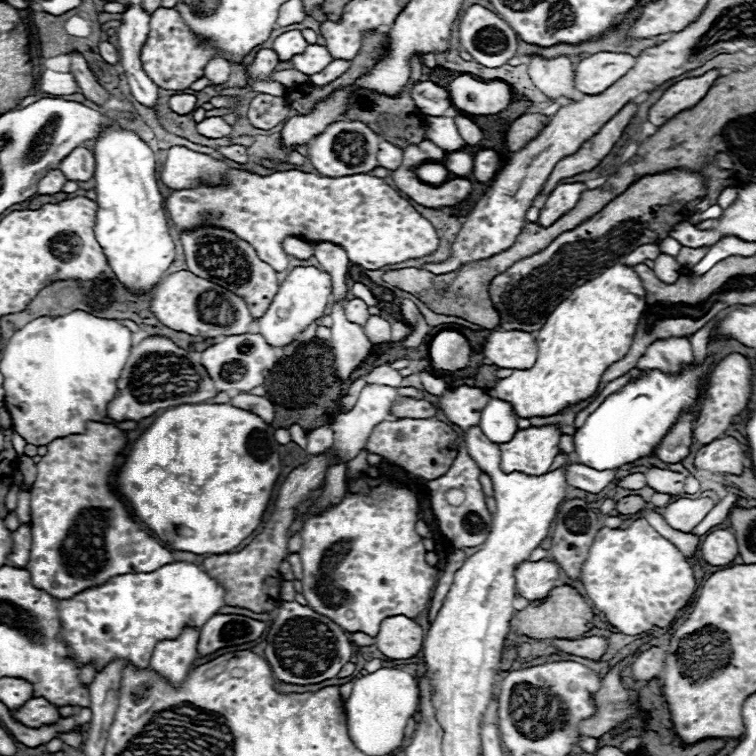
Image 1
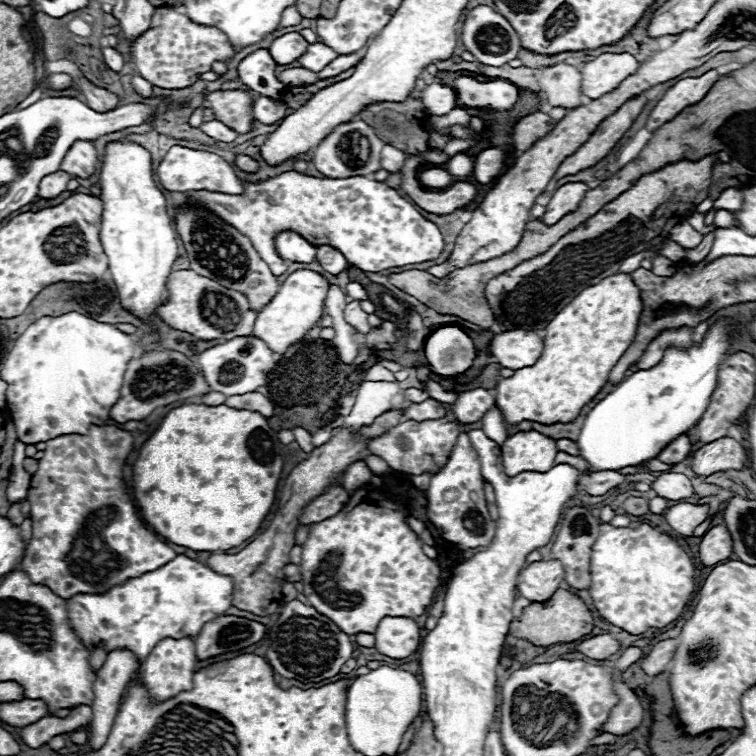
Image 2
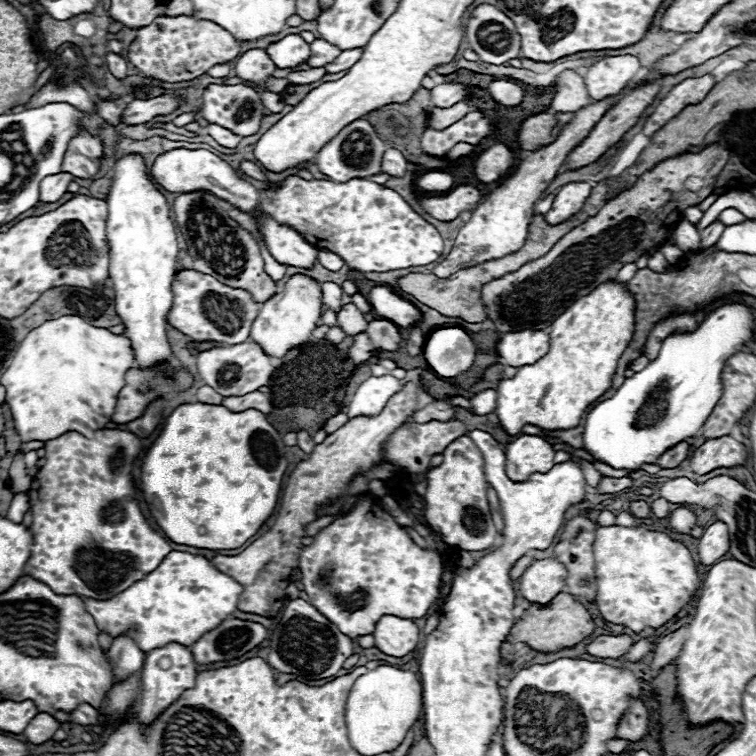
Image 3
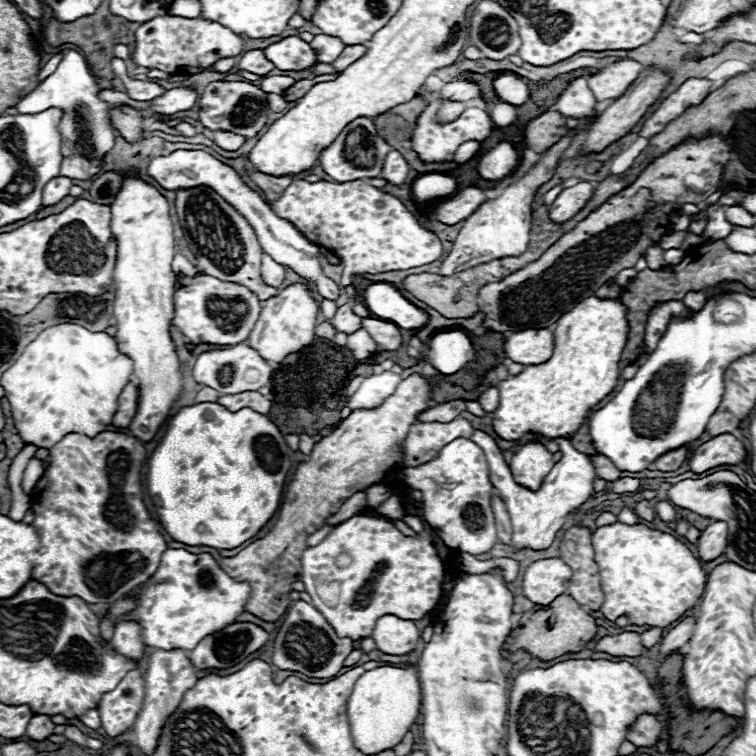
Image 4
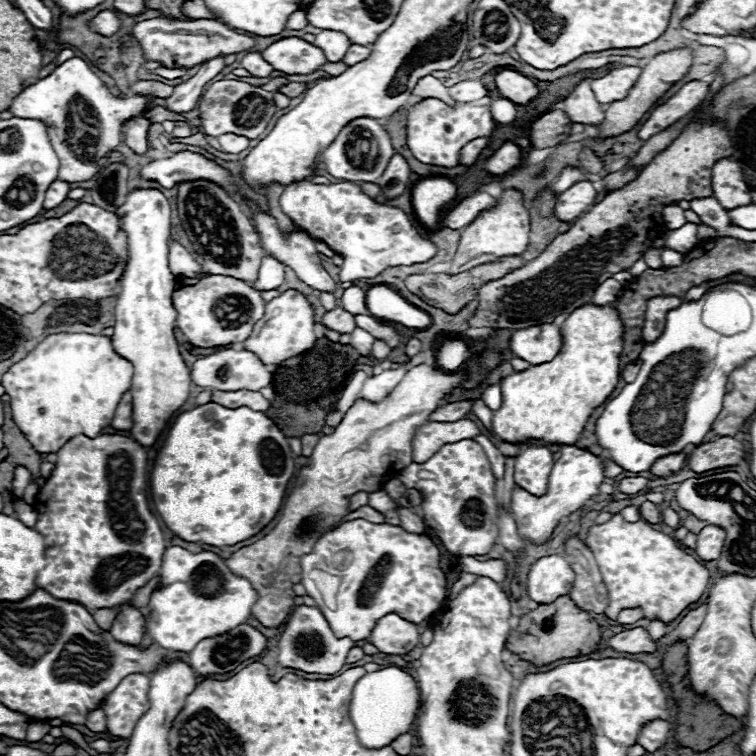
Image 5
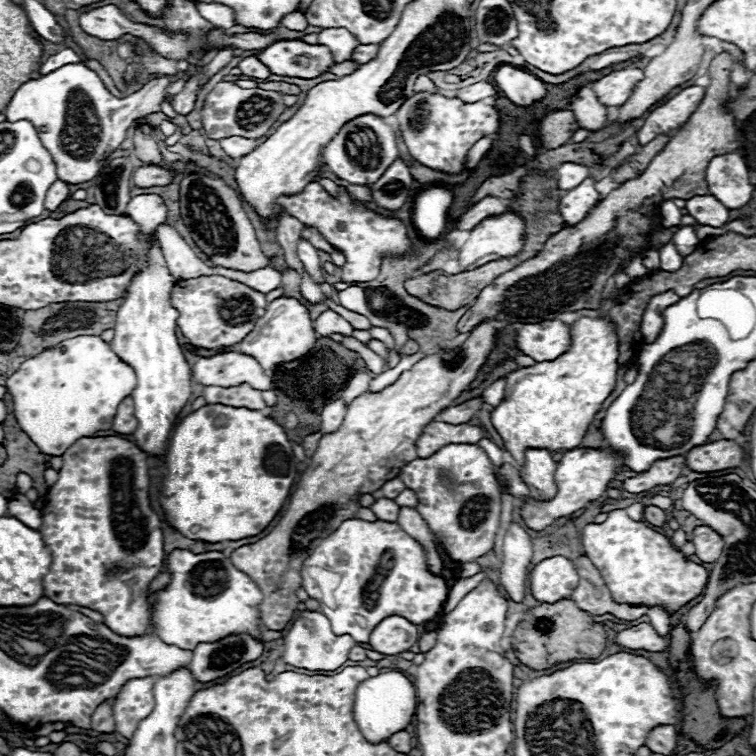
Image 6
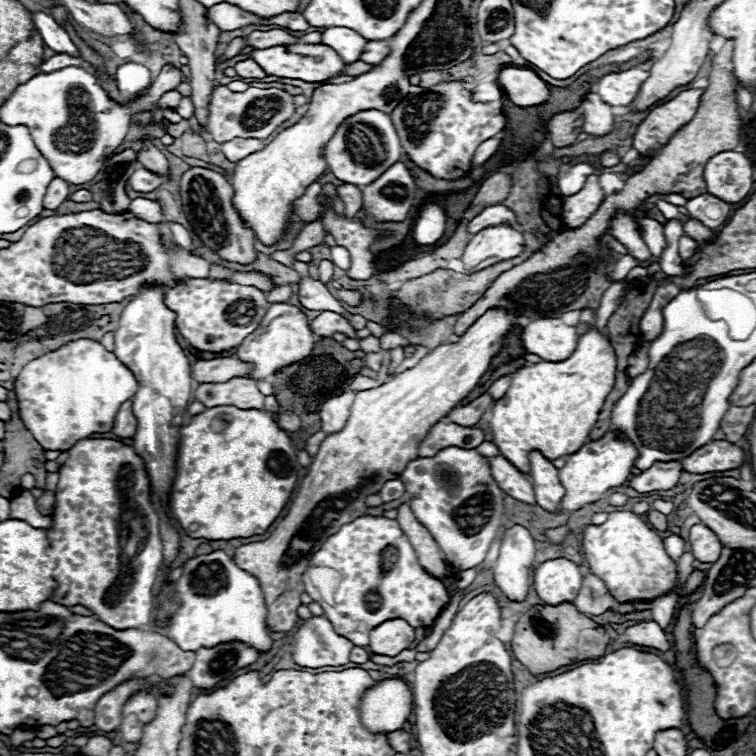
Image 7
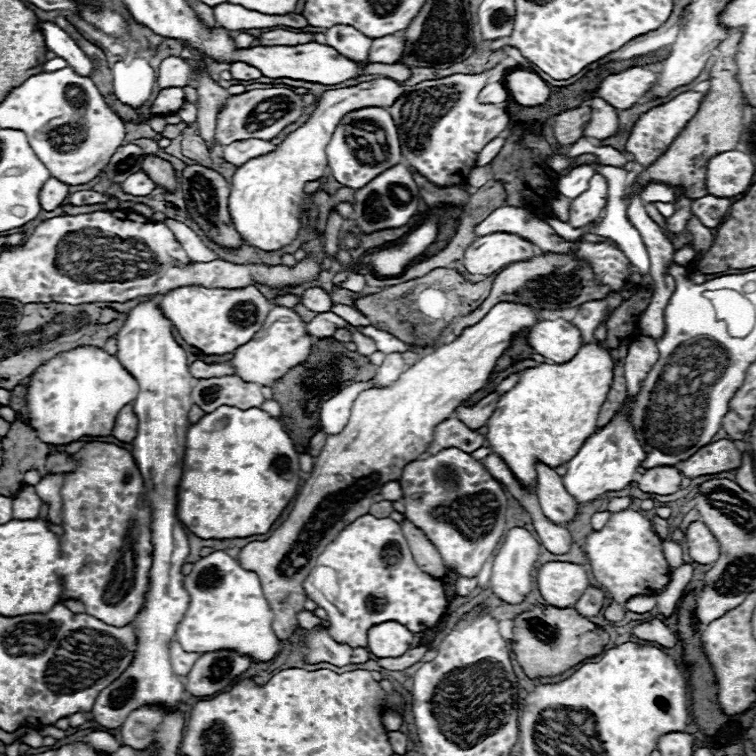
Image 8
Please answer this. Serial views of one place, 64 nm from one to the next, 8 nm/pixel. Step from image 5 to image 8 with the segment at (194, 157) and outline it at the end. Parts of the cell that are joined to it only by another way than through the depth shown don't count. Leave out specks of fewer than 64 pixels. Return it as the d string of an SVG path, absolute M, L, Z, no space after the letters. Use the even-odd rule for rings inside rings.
M140 170L134 176L128 176L126 182L120 184L120 188L122 188L122 192L132 194L132 196L146 196L156 188L156 184Z

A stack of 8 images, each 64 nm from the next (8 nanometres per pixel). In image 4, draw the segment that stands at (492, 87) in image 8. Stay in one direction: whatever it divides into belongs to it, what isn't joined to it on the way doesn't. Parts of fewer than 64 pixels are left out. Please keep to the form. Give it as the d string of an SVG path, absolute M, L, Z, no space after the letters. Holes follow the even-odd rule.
M456 80L450 84L444 84L442 88L442 96L454 102L466 102L472 98L480 96L480 86L476 82L468 82L468 80Z

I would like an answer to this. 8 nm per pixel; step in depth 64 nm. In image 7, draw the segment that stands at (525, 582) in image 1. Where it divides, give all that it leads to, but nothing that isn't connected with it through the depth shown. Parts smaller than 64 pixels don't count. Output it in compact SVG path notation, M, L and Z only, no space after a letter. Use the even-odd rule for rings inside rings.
M566 558L546 560L534 570L534 590L546 604L566 604L566 600L572 604L578 588L582 588L580 566Z

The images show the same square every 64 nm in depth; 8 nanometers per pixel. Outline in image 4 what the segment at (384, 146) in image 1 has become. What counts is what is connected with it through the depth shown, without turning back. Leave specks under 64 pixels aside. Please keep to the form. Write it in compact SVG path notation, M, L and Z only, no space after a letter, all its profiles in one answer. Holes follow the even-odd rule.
M392 150L386 160L384 160L384 168L382 168L382 178L388 182L388 184L394 184L394 186L402 186L408 178L408 172L410 172L410 166L408 162L404 160L404 156L398 152L398 150Z

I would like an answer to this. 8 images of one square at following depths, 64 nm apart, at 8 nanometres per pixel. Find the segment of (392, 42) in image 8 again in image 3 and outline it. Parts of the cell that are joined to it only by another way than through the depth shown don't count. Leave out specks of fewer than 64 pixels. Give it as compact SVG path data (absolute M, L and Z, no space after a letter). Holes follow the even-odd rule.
M352 48L352 50L344 50L334 62L330 62L330 64L326 64L326 70L330 72L330 74L336 74L336 72L342 72L342 70L348 70L352 64L356 64L358 60L360 60L360 56L362 56L362 52L364 52L364 48Z

